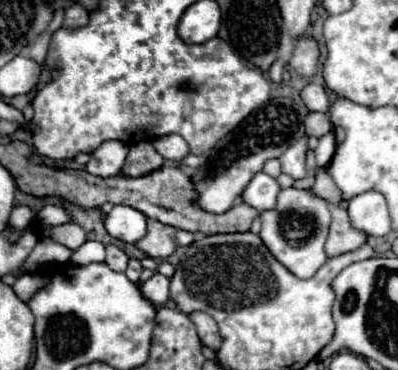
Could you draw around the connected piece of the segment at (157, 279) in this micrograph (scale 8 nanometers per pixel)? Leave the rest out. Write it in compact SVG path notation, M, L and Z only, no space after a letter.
M155 273L141 287L143 297L147 297L153 305L163 305L169 299L169 279L165 275Z

